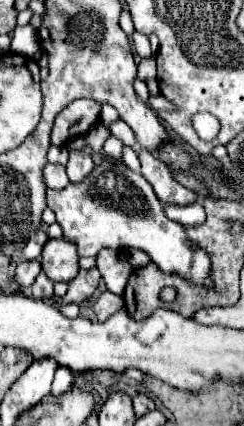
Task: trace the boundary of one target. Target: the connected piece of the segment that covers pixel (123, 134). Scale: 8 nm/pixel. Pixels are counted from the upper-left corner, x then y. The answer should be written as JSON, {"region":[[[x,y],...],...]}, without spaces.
{"region":[[[120,119],[120,121],[116,121],[116,123],[112,123],[110,125],[110,133],[112,135],[116,135],[118,139],[130,139],[130,147],[136,147],[136,137],[134,137],[134,131]]]}

